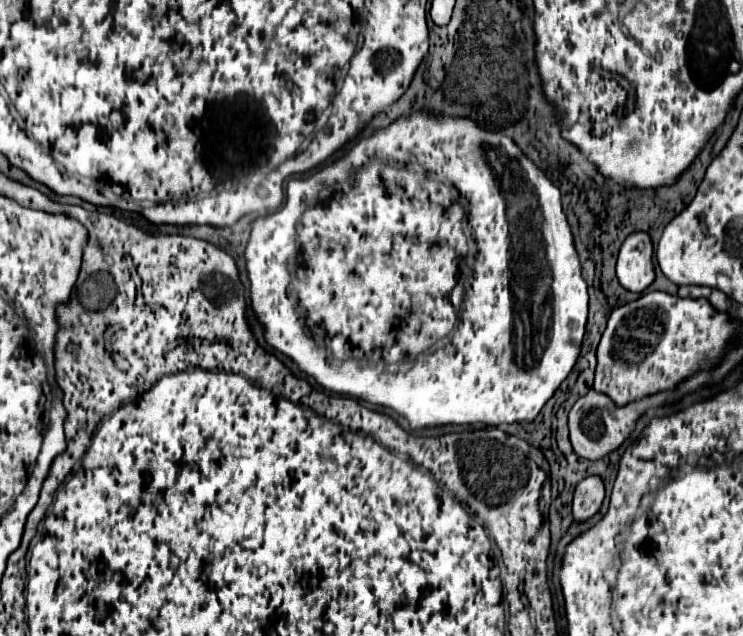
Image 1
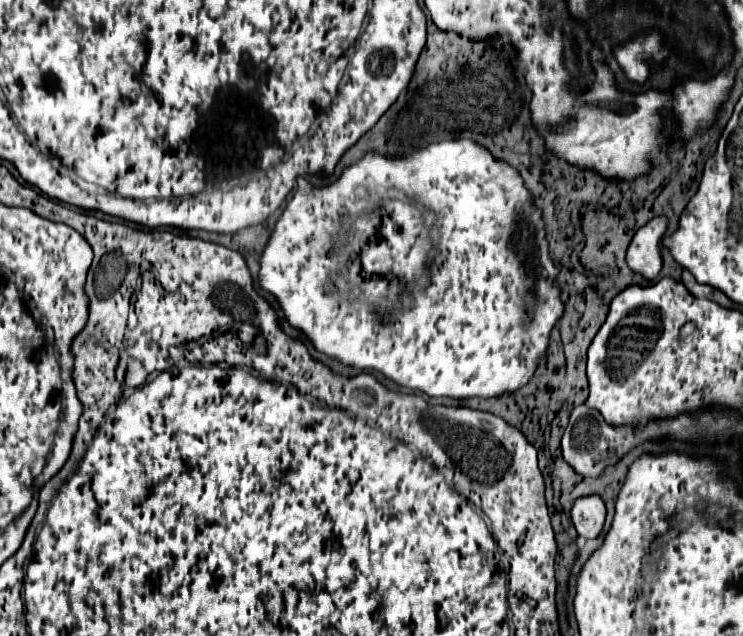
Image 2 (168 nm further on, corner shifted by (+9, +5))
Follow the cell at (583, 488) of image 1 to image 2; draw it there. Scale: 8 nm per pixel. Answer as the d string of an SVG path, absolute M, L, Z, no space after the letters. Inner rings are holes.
M584 496L576 500L576 504L572 506L572 520L580 536L592 538L592 540L598 538L604 528L604 520L606 520L606 506L602 498Z

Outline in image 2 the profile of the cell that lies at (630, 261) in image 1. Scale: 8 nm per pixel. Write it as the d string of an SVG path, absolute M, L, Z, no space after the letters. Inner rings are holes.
M656 216L652 222L642 226L632 244L628 246L628 266L634 272L644 274L648 280L654 280L662 270L662 236L668 228L666 216Z

